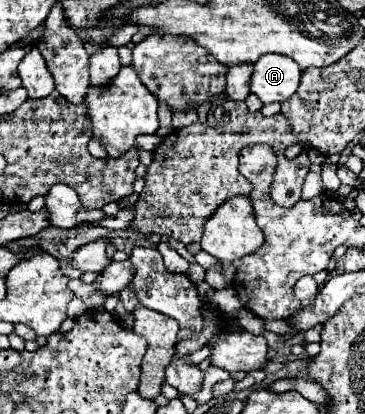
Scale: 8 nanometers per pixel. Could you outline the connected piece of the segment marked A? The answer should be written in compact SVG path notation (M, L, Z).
M262 55L258 63L254 63L254 73L250 81L252 93L258 95L258 99L268 105L268 103L282 103L290 95L296 93L300 85L302 69L294 59L286 55Z

